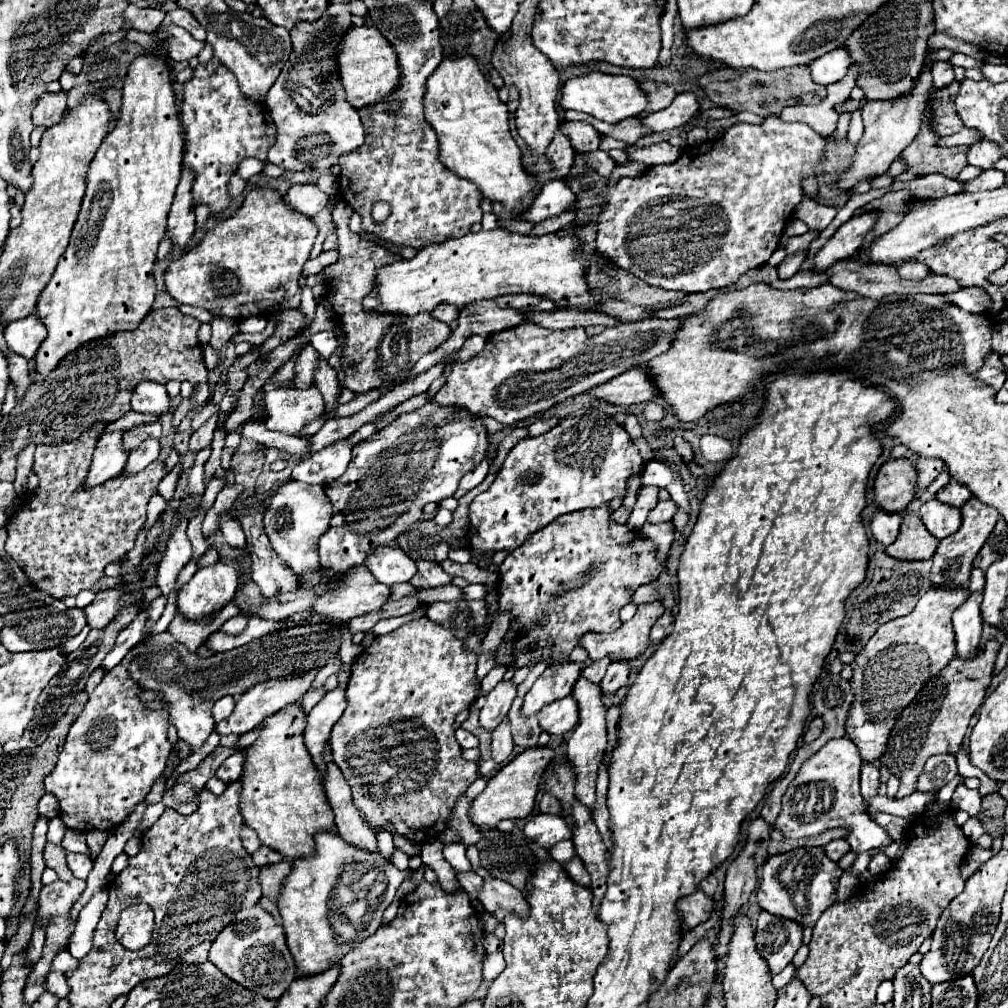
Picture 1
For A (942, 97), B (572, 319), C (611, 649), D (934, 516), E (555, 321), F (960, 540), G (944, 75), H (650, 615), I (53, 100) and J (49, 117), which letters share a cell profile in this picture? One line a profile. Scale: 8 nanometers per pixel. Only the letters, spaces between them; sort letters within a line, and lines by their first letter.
A
B E
C H
D
F
G
I J

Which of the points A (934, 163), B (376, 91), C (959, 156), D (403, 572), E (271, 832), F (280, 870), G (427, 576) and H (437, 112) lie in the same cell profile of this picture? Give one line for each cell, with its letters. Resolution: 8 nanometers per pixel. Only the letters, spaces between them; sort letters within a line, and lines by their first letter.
A C
B
D
E
F
G
H

